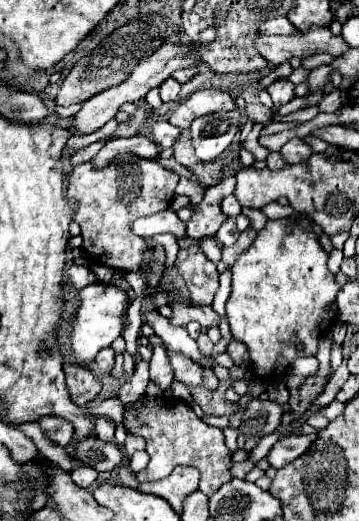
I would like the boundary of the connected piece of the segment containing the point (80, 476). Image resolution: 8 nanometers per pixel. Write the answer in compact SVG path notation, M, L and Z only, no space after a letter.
M81 466L77 470L71 470L71 478L73 478L73 482L77 486L89 488L95 482L95 478L97 478L97 470L91 468L91 466Z

